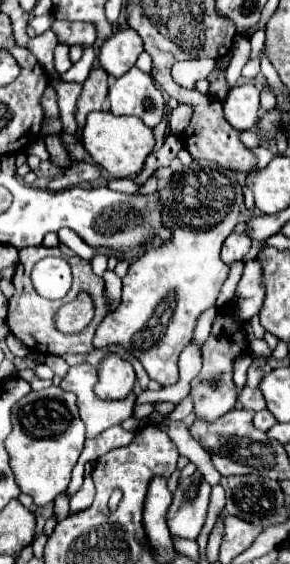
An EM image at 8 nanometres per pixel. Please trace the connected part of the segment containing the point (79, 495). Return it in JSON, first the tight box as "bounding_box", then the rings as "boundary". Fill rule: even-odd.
{"bounding_box":[70,474,94,512],"boundary":[[[86,474],[82,488],[70,500],[70,512],[80,512],[80,510],[88,508],[92,504],[92,500],[94,500],[94,484],[92,484],[90,474]]]}

